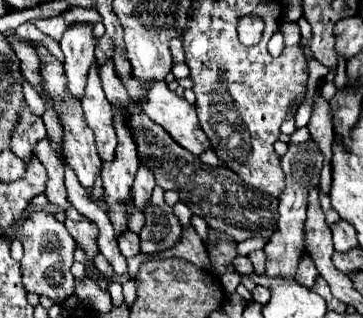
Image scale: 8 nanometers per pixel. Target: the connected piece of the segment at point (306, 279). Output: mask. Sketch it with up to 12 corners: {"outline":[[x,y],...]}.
{"outline":[[304,255],[298,271],[298,283],[312,287],[318,269],[312,257]]}

